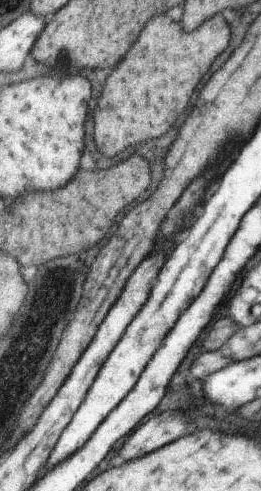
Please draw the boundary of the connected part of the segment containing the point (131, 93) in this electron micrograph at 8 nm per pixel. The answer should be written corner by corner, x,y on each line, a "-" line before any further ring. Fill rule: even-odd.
222,16
208,20
208,24
204,24
194,36
172,36
180,32
182,30
174,22
158,20
152,26
148,24
140,40
132,46
130,54
112,72
104,88
106,98
100,100
96,114
96,144
102,154
116,156
130,146
160,138
164,132
168,132
168,128
162,126
174,124
180,114
186,112
198,84
218,56
228,48
232,36
230,26
-
156,100
162,108
156,108

